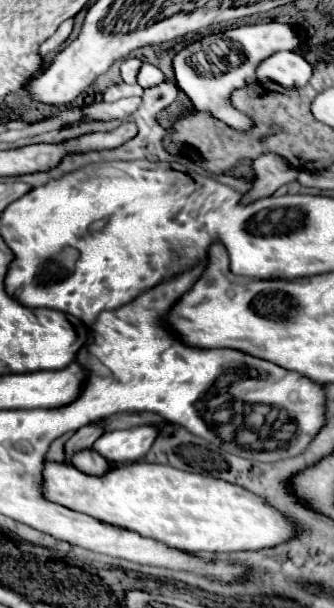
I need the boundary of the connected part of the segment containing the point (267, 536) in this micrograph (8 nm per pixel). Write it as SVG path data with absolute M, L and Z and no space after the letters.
M45 461L43 497L71 511L87 513L103 523L135 531L143 537L163 541L181 551L257 551L275 547L295 535L297 527L261 497L227 481L187 473L167 465L145 461L111 467L103 475L89 477L65 461Z

